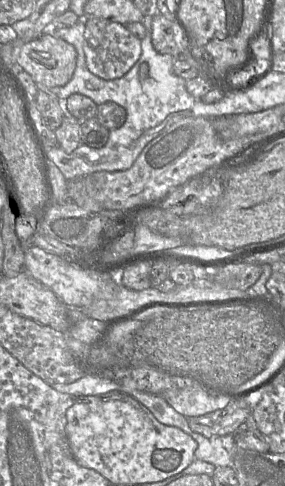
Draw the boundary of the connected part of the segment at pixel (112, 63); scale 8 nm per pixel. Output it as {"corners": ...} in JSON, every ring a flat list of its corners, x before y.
{"corners":[[84,17,84,54,88,70,104,80,123,77,141,56,141,40,132,35,125,25,108,20]]}

